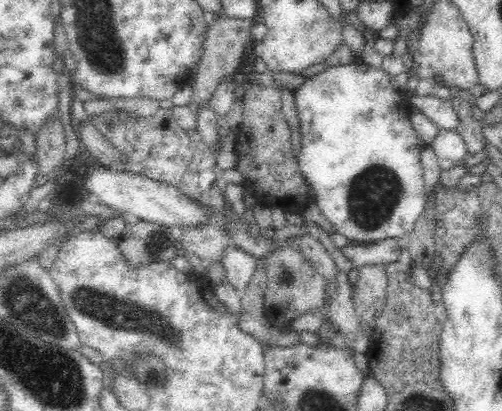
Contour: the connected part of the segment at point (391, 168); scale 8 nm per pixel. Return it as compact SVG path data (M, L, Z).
M364 62L358 64L346 64L327 67L323 72L306 78L304 83L293 91L294 104L298 110L298 124L301 132L301 149L297 159L300 172L306 178L307 184L316 191L316 204L326 217L336 233L342 234L353 244L372 244L385 239L407 239L414 231L415 224L425 210L427 202L426 188L424 188L424 173L420 163L420 150L426 145L422 138L418 136L410 120L410 108L406 108L404 91L398 91L392 86L391 76L381 68L376 68Z

